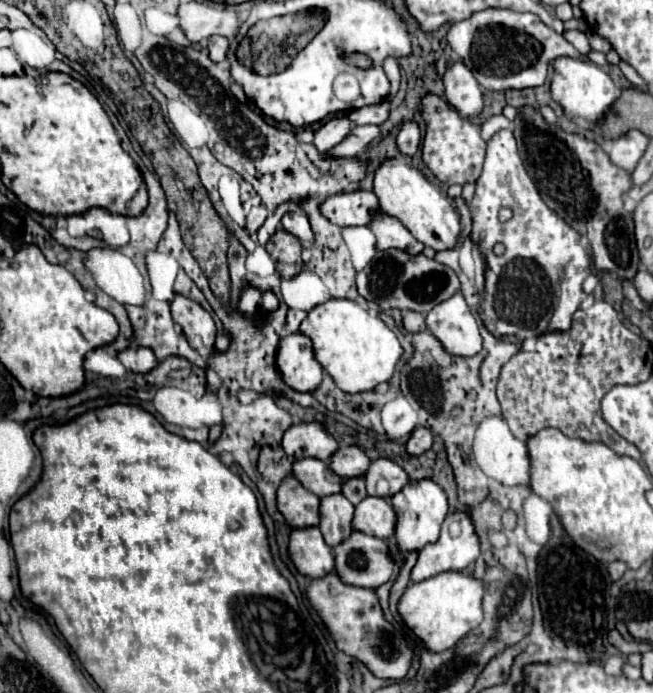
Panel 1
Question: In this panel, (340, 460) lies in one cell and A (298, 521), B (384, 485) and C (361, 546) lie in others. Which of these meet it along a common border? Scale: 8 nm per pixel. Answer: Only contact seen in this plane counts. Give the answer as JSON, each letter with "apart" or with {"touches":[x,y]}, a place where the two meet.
{"A":"apart","B":{"touches":[367,469]},"C":"apart"}

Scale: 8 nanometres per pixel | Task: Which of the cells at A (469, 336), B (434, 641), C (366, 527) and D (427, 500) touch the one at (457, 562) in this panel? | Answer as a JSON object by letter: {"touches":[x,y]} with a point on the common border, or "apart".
{"A":"apart","B":{"touches":[440,573]},"C":"apart","D":{"touches":[439,533]}}

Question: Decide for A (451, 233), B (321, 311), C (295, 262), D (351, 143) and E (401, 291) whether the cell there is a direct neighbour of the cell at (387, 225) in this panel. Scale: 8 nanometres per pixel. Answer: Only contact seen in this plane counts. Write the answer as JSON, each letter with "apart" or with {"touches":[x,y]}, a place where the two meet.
{"A":{"touches":[405,227]},"B":"apart","C":"apart","D":"apart","E":{"touches":[401,249]}}

